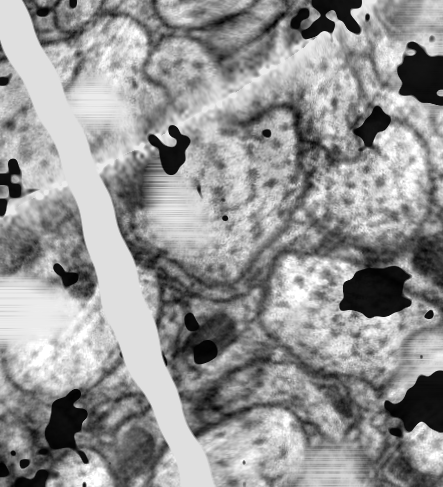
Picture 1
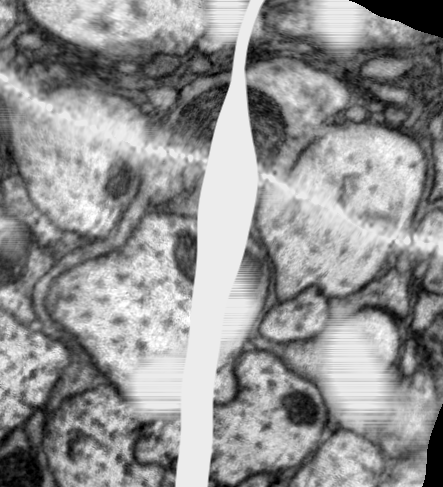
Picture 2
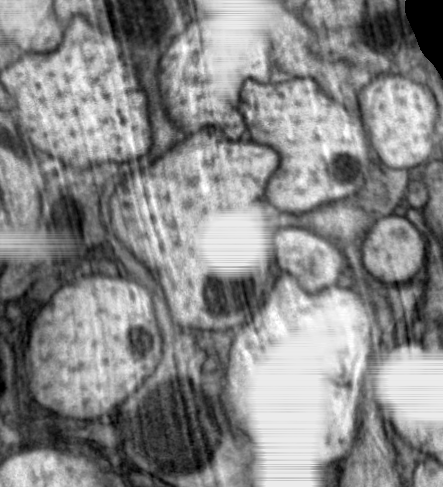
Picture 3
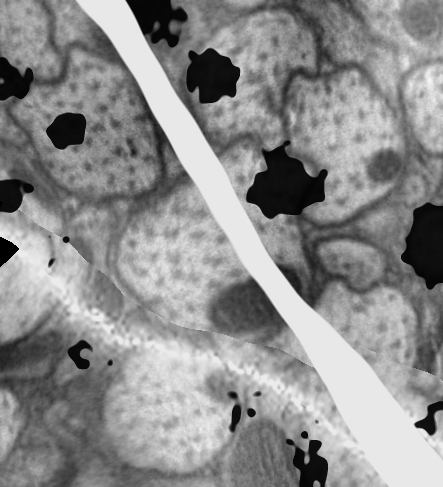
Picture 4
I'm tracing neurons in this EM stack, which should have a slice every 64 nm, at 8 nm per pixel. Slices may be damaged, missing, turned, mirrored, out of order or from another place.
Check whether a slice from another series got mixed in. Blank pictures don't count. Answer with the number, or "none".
none

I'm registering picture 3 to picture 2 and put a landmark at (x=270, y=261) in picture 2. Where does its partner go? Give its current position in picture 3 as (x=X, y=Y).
(x=258, y=311)

